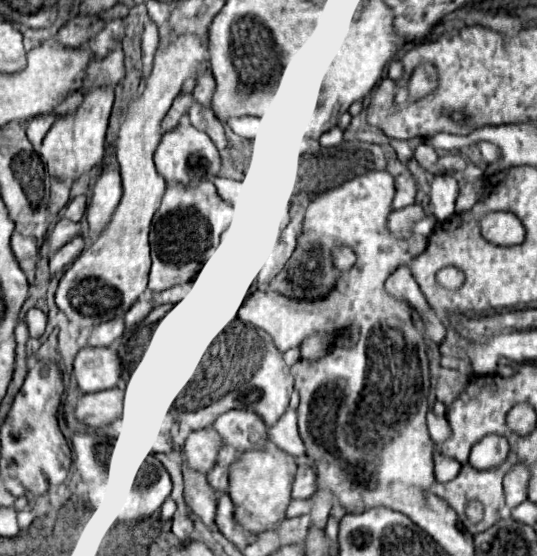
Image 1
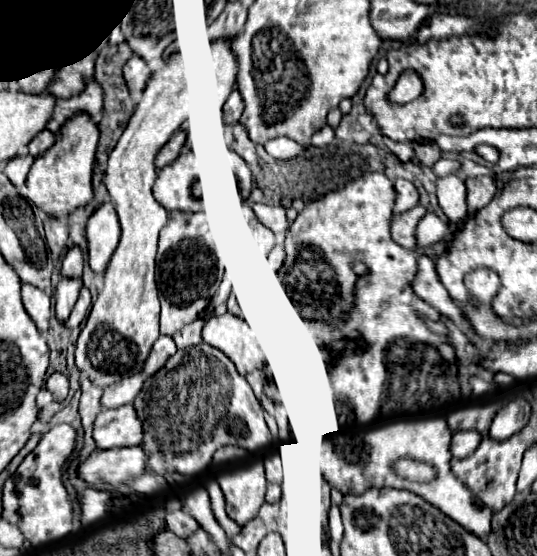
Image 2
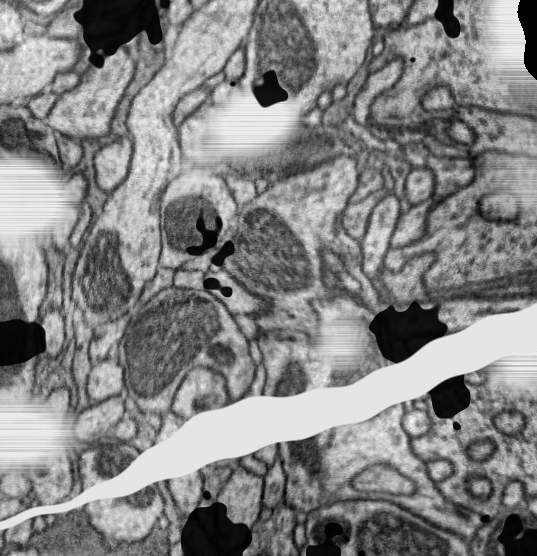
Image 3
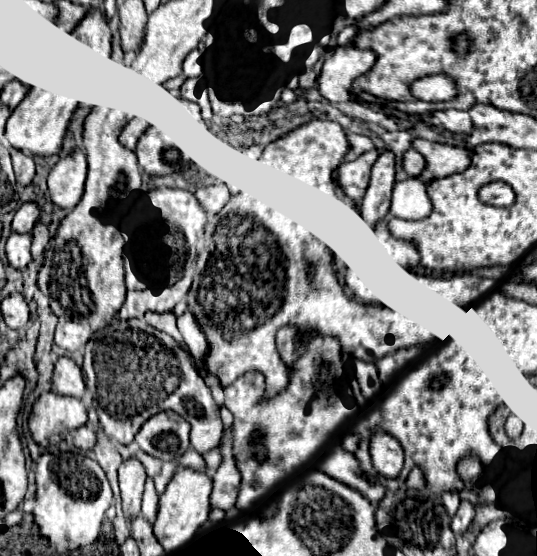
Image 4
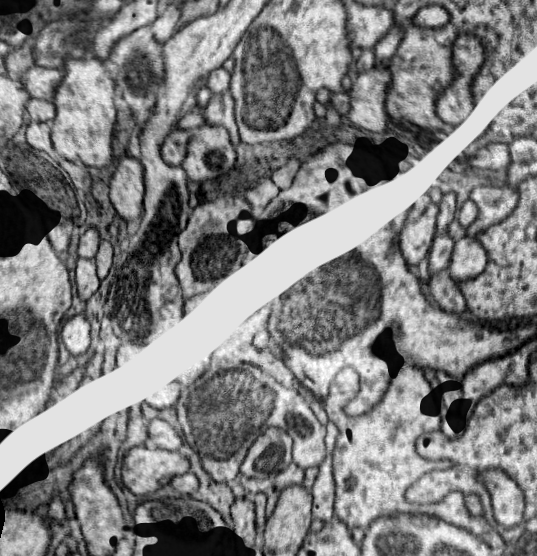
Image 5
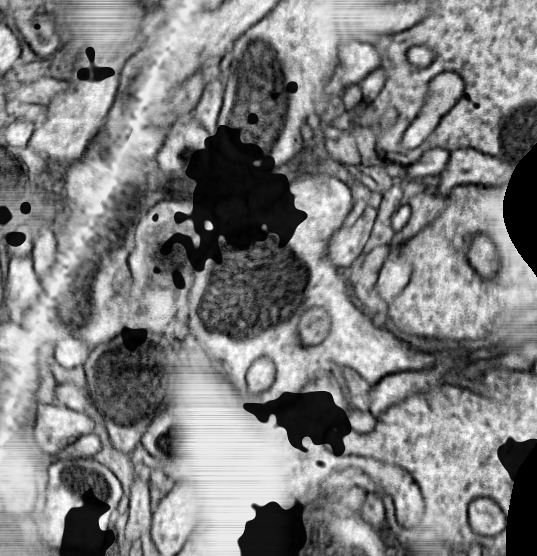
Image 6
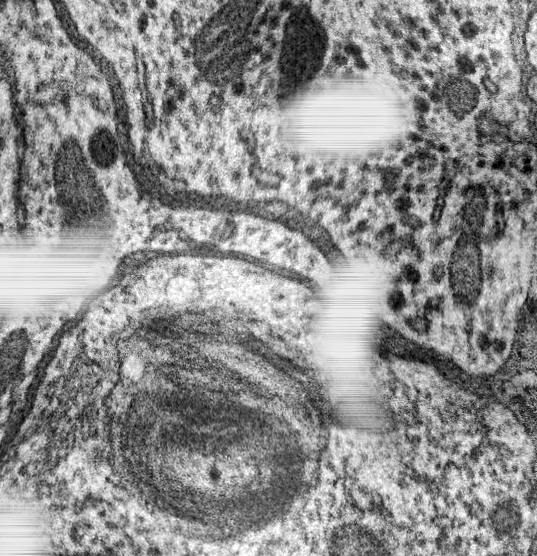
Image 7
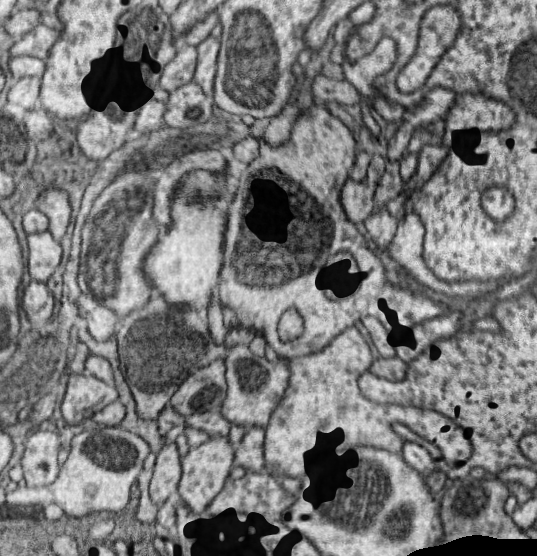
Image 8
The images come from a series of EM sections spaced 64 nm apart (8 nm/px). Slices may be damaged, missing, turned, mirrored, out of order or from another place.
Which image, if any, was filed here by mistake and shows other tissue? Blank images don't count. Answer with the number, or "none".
7

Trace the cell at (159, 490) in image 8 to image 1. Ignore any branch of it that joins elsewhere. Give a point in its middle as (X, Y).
(202, 447)

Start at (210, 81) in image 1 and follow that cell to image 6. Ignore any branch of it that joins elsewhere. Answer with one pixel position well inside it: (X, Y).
(212, 69)

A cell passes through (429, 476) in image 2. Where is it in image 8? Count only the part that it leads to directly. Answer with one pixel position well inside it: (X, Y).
(499, 388)

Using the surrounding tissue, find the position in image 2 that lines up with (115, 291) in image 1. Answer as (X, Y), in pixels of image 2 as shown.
(131, 344)

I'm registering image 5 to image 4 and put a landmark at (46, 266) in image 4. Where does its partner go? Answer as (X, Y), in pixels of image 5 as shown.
(111, 289)

